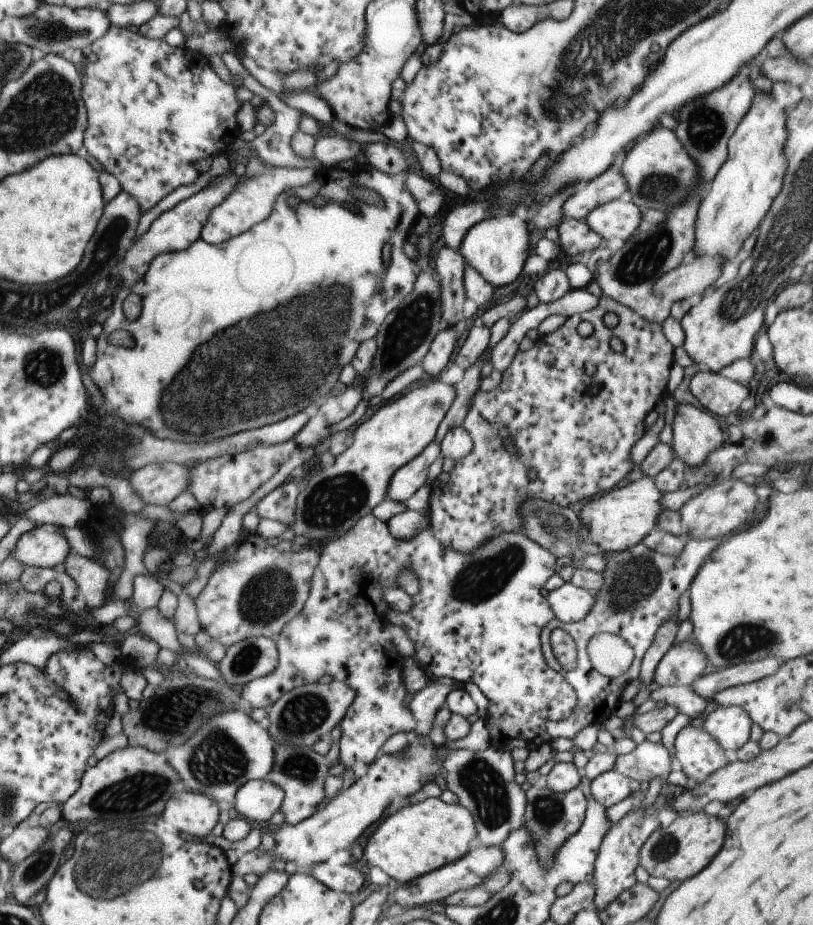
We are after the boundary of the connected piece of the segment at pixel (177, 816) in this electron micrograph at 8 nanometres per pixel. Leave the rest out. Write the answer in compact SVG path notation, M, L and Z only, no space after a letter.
M194 791L176 792L161 812L162 820L194 838L204 838L218 823L223 805Z

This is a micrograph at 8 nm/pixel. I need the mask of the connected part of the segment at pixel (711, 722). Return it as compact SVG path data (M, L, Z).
M739 706L718 708L705 715L704 730L720 744L724 750L738 750L750 740L752 721L748 713Z

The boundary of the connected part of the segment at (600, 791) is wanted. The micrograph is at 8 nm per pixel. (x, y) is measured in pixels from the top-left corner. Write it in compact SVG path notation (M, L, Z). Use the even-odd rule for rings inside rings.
M612 769L604 772L604 774L600 774L598 778L591 781L590 792L592 798L598 804L604 804L604 808L607 809L630 796L632 790L629 784L630 778L626 778L618 770Z

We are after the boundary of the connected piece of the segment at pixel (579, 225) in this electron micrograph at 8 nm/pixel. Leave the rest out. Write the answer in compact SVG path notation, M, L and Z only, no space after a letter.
M564 218L557 229L560 250L564 250L568 256L594 252L596 248L605 245L602 236L598 236L596 231L586 224L586 220Z

